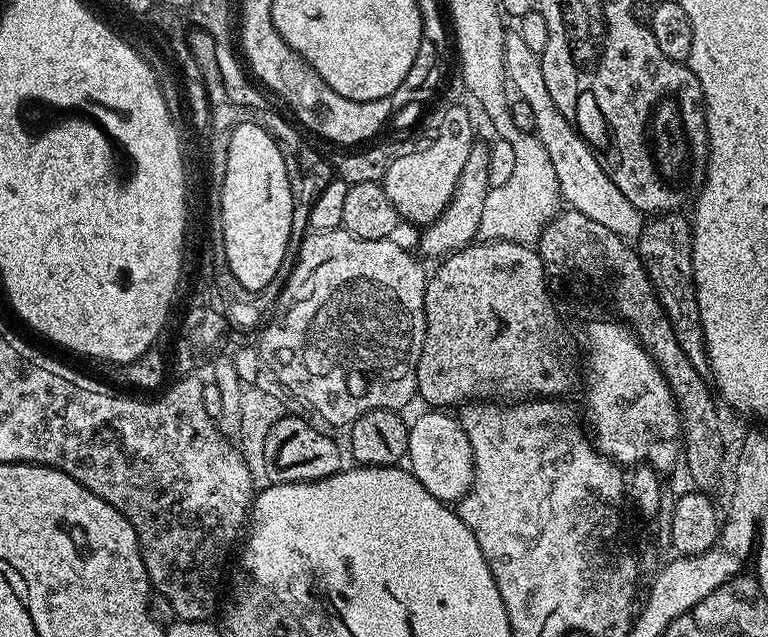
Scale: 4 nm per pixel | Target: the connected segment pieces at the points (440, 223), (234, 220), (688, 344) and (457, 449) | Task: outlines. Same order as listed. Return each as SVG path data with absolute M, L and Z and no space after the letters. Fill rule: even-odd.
M474 142L470 146L470 154L462 166L462 174L458 174L458 186L454 186L454 194L442 210L442 214L423 229L420 236L420 248L428 256L443 258L451 256L453 252L468 247L480 231L482 222L482 205L486 203L486 194L493 187L490 182L490 150L488 144Z
M253 122L246 125L238 125L230 137L229 153L226 155L224 163L225 182L224 182L224 221L225 232L228 237L228 255L232 261L232 268L235 268L238 280L242 280L242 284L247 284L250 288L260 287L268 278L276 271L276 266L279 263L281 252L286 251L286 244L290 239L290 218L292 217L292 195L290 194L290 182L288 181L288 161L284 158L283 147L275 140L266 129L260 125L260 122Z
M677 210L661 212L649 220L652 221L648 225L643 225L644 233L640 236L640 244L638 243L640 261L650 282L656 288L656 297L658 302L662 302L662 310L666 310L666 318L670 318L670 327L674 330L674 338L678 338L678 346L682 346L686 358L690 358L694 370L707 373L708 355L698 314L692 261L692 226L689 217L683 211Z
M426 410L408 430L409 471L434 497L447 504L458 502L468 492L473 480L473 456L469 439L459 421L442 410Z

